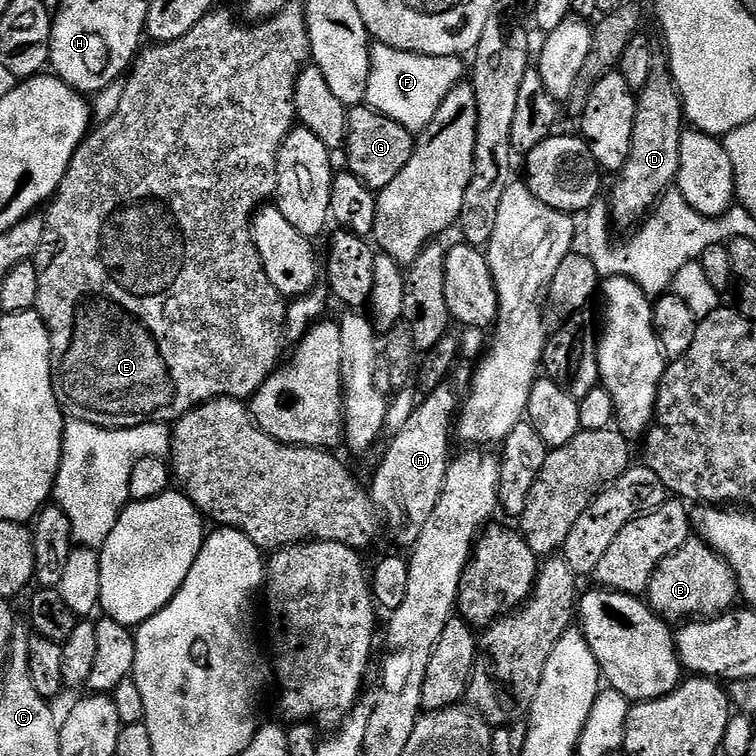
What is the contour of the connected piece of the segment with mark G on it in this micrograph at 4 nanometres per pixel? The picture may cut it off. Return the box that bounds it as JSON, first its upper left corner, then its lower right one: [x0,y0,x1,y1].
[342,106,413,190]

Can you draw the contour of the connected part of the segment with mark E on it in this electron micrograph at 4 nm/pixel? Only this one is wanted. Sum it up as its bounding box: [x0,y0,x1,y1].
[34,2,312,426]

